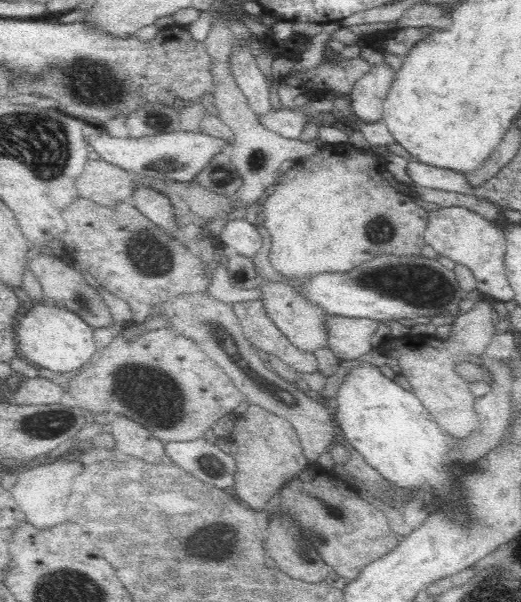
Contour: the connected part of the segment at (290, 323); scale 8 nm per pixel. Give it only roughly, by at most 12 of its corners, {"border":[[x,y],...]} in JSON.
{"border":[[259,275],[266,315],[296,348],[329,348],[324,309]]}

